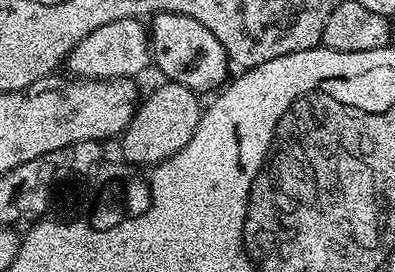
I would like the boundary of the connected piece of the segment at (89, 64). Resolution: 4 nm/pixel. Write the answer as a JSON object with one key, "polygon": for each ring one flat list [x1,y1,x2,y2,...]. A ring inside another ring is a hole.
{"polygon":[[121,18,119,22,109,22,107,26,94,30,94,34,82,38,82,42,78,42,78,46,74,46,68,55,66,68,73,77,81,80,126,80,140,78,151,64,152,45,145,21]]}

